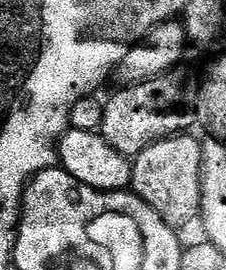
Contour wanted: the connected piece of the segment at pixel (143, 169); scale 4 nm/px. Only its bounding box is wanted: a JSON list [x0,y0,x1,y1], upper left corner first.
[131,133,202,228]

